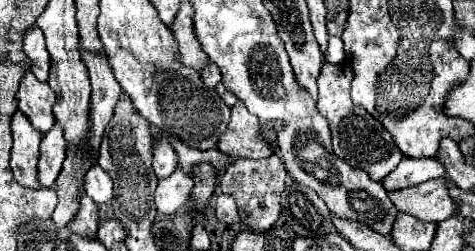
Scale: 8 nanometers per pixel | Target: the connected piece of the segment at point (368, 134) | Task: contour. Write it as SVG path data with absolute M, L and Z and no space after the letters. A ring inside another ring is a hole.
M325 62L317 80L319 84L317 108L329 120L333 134L333 152L341 156L341 160L345 160L347 164L355 168L363 168L373 180L379 182L397 168L403 154L395 146L385 126L375 116L369 116L365 108L351 102L351 80L353 80L353 68L349 68L349 62L341 62L341 64Z

